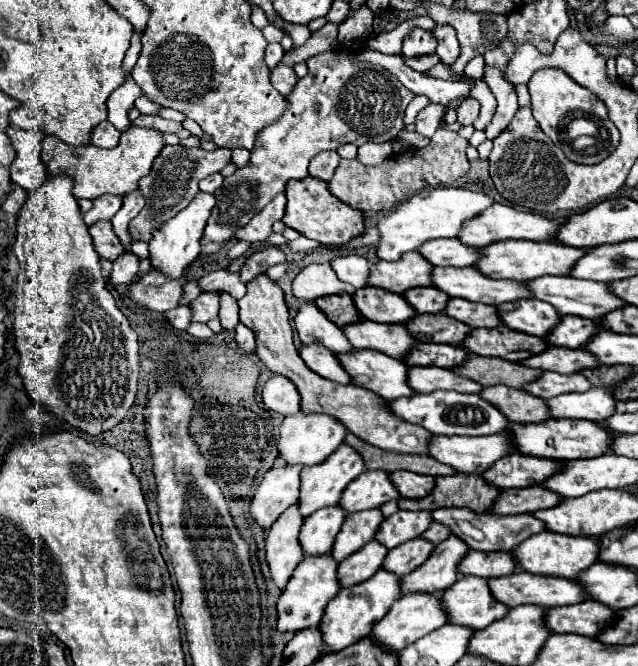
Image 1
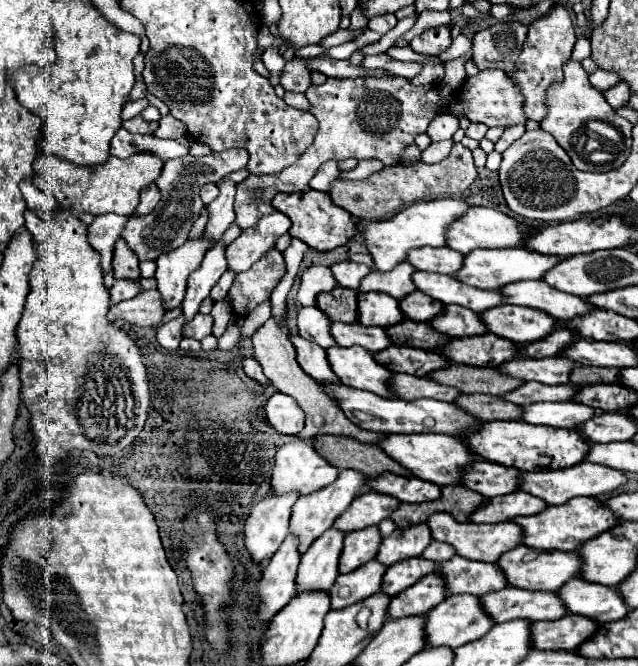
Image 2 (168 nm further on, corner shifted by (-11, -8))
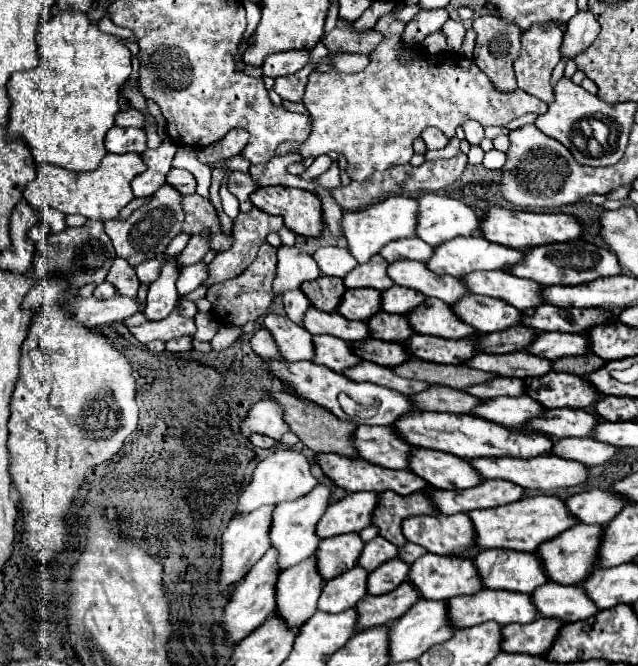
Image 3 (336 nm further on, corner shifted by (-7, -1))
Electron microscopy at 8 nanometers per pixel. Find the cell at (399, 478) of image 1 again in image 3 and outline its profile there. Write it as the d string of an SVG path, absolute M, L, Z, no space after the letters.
M318 454L318 462L320 462L324 474L336 486L340 486L348 492L360 492L360 490L384 492L384 490L392 490L392 492L398 492L402 496L408 496L408 494L414 494L414 492L420 492L420 490L428 488L428 484L420 476L412 474L410 470L390 470L390 468L370 464L362 458L344 458L344 456L338 456L338 454Z

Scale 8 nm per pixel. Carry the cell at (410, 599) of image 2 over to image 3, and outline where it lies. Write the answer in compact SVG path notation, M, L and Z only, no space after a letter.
M402 582L396 590L384 596L364 596L358 604L358 630L382 626L388 622L394 622L396 618L404 616L414 602L420 600L420 592L412 586L412 582Z

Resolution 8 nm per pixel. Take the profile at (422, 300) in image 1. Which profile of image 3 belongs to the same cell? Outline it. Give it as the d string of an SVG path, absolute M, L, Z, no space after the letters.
M392 286L390 290L382 292L382 310L392 312L392 314L410 314L424 300L426 300L426 296L420 294L418 290Z

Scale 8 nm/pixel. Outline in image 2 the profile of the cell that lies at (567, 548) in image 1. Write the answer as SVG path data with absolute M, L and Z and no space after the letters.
M518 545L506 553L500 555L496 565L502 569L508 585L528 591L556 591L564 581L578 577L580 571L580 557L576 553L564 553L564 551L540 551L540 549L528 549L524 545Z

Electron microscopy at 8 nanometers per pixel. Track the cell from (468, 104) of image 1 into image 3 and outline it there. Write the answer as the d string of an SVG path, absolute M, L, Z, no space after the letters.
M468 120L468 122L464 122L464 132L466 132L466 140L470 142L470 144L480 144L480 140L484 138L484 130L482 130L482 126L480 126L480 122L472 122L472 120Z

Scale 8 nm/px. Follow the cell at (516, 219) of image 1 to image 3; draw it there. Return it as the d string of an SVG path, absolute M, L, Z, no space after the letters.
M422 194L418 196L418 202L418 236L424 242L440 246L440 242L458 236L480 234L482 216L478 216L468 204L438 194Z

